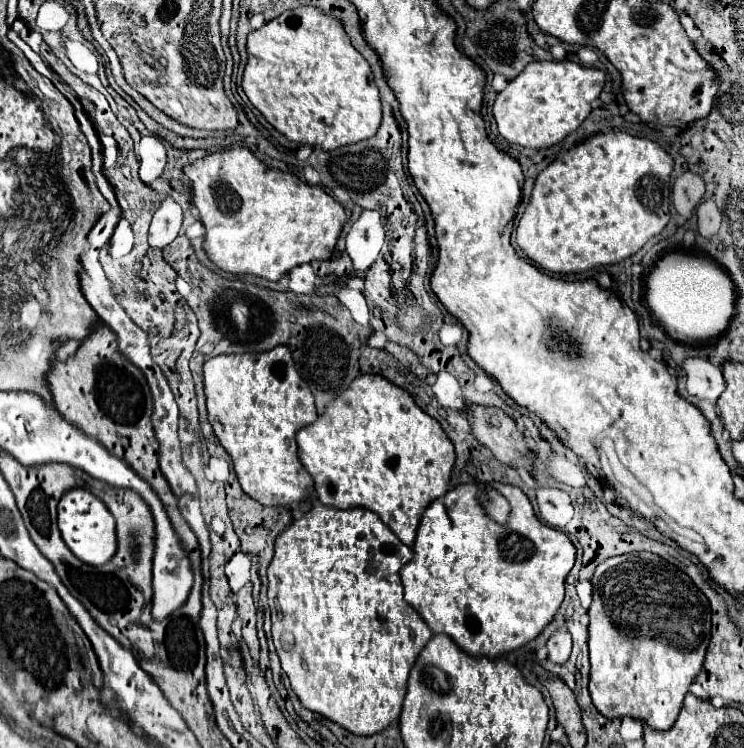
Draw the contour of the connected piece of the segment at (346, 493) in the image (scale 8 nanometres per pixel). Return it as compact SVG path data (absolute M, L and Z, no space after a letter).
M375 373L355 377L315 423L295 433L295 439L323 505L369 509L409 547L425 507L447 493L455 461L455 449L441 425L419 409L405 389Z

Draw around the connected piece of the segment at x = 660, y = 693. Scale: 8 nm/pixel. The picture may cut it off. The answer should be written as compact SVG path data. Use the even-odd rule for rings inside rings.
M627 553L605 559L597 565L593 583L593 603L589 607L589 693L593 705L607 719L633 717L647 721L651 729L673 727L689 685L703 667L711 633L711 609L707 597L675 565L655 553Z

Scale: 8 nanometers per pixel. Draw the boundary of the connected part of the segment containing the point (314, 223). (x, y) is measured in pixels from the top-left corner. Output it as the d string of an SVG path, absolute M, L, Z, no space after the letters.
M247 147L217 151L185 167L193 185L193 205L207 229L205 251L223 271L279 281L295 265L329 261L351 213L321 187L269 169Z

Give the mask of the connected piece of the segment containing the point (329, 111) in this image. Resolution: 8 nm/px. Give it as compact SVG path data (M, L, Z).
M297 7L293 11L285 11L283 15L267 21L261 29L249 33L247 65L241 87L261 115L289 141L321 147L325 151L373 137L383 119L379 89L373 81L369 63L351 45L343 25L315 7Z

